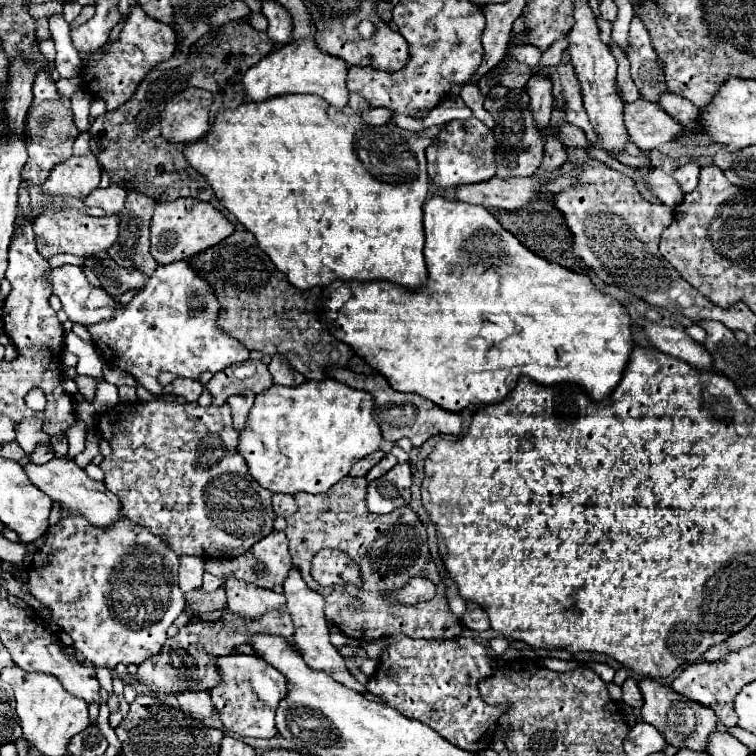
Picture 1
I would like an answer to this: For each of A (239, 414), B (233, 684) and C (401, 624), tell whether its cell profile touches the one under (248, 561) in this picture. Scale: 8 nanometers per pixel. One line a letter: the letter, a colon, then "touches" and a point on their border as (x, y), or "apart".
A: apart
B: apart
C: touches (288, 547)

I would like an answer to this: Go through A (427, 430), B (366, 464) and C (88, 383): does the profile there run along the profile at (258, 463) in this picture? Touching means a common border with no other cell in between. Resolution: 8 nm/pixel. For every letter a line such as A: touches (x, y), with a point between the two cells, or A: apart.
A: touches (367, 392)
B: touches (362, 458)
C: apart

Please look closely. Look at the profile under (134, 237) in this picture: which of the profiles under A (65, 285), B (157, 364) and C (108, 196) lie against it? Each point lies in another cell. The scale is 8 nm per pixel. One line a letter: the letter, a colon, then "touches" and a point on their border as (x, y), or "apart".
A: apart
B: touches (153, 271)
C: touches (124, 202)

